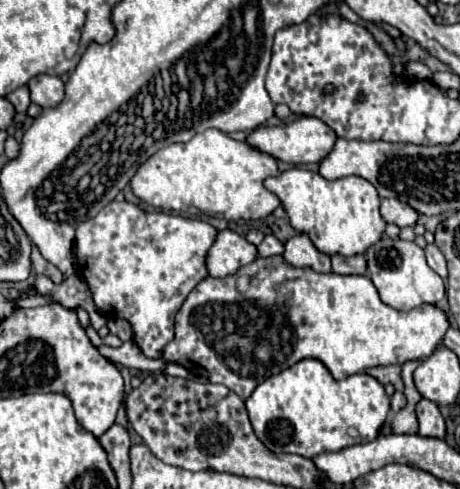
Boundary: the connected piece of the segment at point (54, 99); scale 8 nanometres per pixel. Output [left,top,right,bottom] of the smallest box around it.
[28,74,64,106]

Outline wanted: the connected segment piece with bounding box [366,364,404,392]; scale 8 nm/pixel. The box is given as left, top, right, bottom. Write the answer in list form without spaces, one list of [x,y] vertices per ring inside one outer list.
[[[394,364],[394,366],[374,366],[374,368],[368,368],[366,374],[374,376],[380,384],[392,384],[398,392],[404,390],[404,382],[402,382],[402,366],[400,364]]]

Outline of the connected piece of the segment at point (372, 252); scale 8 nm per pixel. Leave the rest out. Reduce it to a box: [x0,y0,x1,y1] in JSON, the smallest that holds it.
[366,236,444,310]

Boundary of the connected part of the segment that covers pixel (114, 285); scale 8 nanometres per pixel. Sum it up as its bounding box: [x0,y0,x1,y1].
[76,200,216,358]

